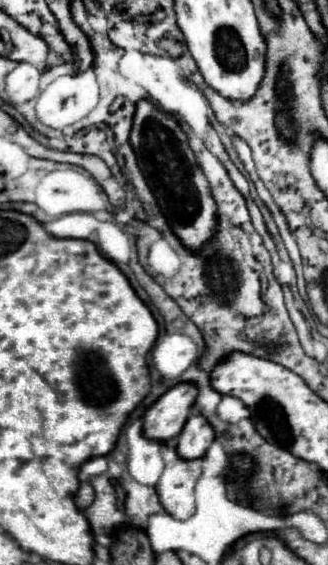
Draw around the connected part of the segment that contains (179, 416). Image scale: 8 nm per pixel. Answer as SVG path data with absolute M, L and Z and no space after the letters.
M176 384L144 414L144 436L156 442L168 442L176 438L190 414L196 400L194 384Z

